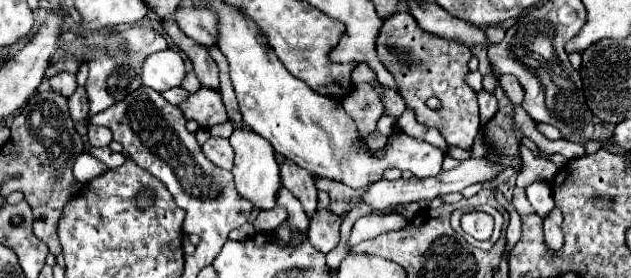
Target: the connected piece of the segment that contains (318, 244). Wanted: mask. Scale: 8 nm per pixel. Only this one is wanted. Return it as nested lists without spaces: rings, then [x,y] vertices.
[[[330,208],[318,210],[312,216],[310,228],[308,228],[310,244],[316,250],[328,254],[340,242],[340,222],[342,222],[342,216],[334,214]]]

